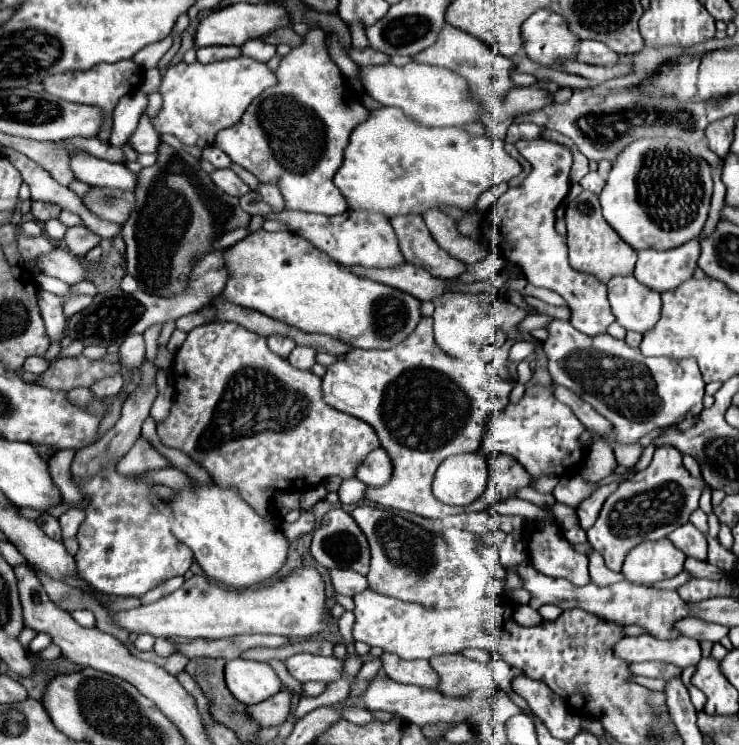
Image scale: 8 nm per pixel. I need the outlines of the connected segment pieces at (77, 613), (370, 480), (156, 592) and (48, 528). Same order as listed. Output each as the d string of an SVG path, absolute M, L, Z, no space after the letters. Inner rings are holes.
M77 609L72 611L71 616L79 625L87 628L94 627L94 613L88 609Z
M374 449L364 457L364 461L356 467L356 479L366 485L384 485L392 477L392 461L384 449Z
M174 577L174 579L166 581L166 583L162 583L162 585L154 587L152 591L148 591L144 597L140 597L140 601L142 601L142 603L148 603L148 601L158 601L158 599L162 599L162 597L166 597L166 595L174 593L178 587L182 587L182 583L184 583L184 577Z
M44 513L44 515L38 519L38 525L40 525L40 529L44 529L44 533L48 533L48 537L52 537L52 539L56 539L56 541L62 539L62 531L60 531L58 519L50 517L48 513Z

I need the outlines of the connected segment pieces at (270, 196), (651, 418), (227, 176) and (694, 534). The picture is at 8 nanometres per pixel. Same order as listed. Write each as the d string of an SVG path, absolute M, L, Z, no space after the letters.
M260 183L258 185L258 193L262 195L262 199L268 203L268 205L272 205L274 209L284 209L284 199L282 199L282 195L278 193L278 189L276 189L276 185L264 185L264 183Z
M554 319L546 329L548 329L548 339L544 341L544 353L546 353L546 357L548 357L548 371L550 371L552 381L558 383L558 385L564 385L566 389L570 389L570 391L574 391L574 393L578 393L578 395L580 395L584 401L588 401L600 415L606 415L606 419L614 425L614 431L608 433L608 435L604 435L606 439L614 439L614 441L618 441L618 443L636 443L640 437L648 435L652 429L678 425L678 423L682 423L684 419L696 417L696 415L702 411L702 397L704 397L704 385L706 385L706 383L702 381L702 375L700 375L700 369L698 369L696 361L692 361L692 359L672 361L672 359L668 359L668 357L644 357L644 355L640 353L640 349L630 349L624 341L618 341L618 339L614 339L614 337L610 337L610 335L588 337L588 335L576 331L576 329L570 325L570 321L562 321L562 319Z
M214 169L214 171L210 173L210 177L212 177L214 185L216 185L218 189L222 189L224 193L228 193L228 195L242 197L244 193L250 191L250 187L248 187L232 169Z
M686 523L680 529L672 531L668 535L668 539L676 547L680 547L686 557L694 557L694 559L702 559L702 561L706 559L706 549L708 549L706 537L692 523Z

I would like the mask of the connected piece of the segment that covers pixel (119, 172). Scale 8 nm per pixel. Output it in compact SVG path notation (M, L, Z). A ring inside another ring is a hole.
M86 151L74 153L70 157L70 171L76 175L78 181L84 181L86 185L116 187L124 191L136 189L136 175L130 173L124 163L110 163Z

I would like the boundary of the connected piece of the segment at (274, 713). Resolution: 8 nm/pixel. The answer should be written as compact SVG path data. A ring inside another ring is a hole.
M278 691L270 699L248 707L248 715L254 717L254 721L262 727L274 727L274 725L284 723L288 713L290 713L290 693L288 691Z

